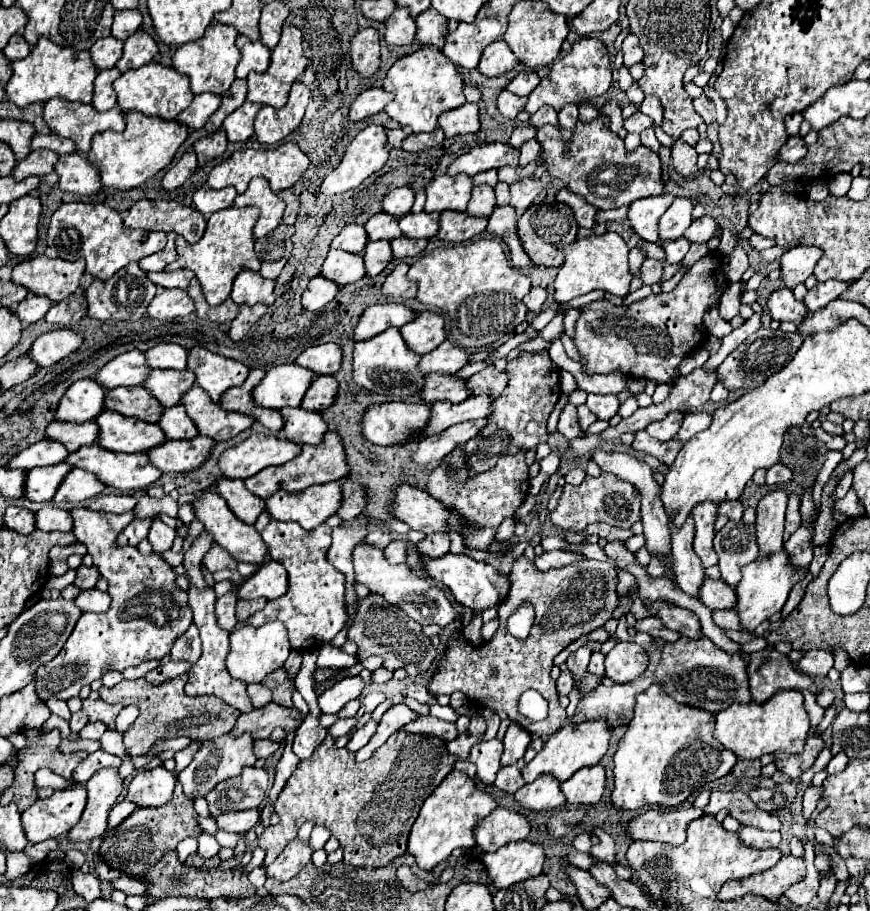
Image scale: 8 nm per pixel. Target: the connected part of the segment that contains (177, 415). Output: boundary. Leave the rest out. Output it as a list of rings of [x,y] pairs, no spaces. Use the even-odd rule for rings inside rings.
[[[175,405],[171,409],[165,409],[159,427],[163,427],[167,439],[193,439],[199,435],[195,423],[187,417],[183,405]]]

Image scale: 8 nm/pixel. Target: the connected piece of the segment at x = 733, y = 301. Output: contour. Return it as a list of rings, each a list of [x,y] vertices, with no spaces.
[[[739,283],[729,285],[721,303],[725,303],[725,321],[731,321],[735,315],[739,315],[739,305],[741,305],[741,301],[739,301]]]

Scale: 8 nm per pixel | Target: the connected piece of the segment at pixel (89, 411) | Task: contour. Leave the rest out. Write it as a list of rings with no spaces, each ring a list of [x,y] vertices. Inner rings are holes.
[[[95,379],[75,381],[63,395],[55,419],[73,423],[97,419],[105,409],[105,393],[107,389],[99,385]]]

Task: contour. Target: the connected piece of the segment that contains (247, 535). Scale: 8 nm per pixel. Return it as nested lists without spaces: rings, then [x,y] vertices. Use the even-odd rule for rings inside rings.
[[[213,493],[203,495],[193,503],[195,515],[203,521],[205,529],[213,535],[215,543],[227,549],[237,561],[261,565],[267,553],[267,545],[253,525],[241,523],[229,511],[227,503]]]

